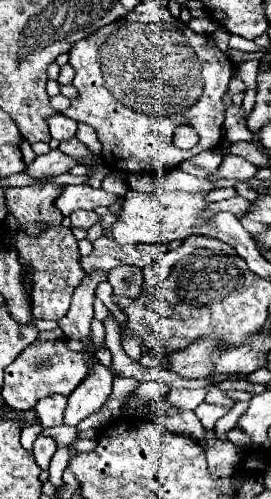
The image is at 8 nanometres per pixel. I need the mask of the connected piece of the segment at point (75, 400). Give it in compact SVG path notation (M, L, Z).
M87 345L83 349L83 353L91 357L89 373L77 385L77 389L73 389L69 395L69 405L67 405L65 417L63 417L65 425L77 425L87 415L95 413L107 401L107 397L111 393L111 381L113 379L111 379L109 369L99 363L91 345Z

